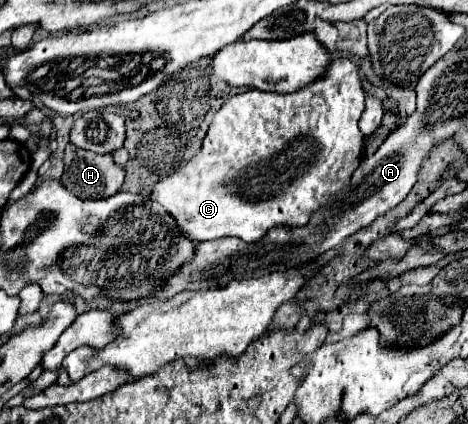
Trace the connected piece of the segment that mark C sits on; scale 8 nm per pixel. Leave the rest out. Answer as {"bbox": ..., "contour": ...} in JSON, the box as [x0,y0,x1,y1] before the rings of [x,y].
{"bbox":[152,59,366,241],"contour":[[[334,59],[322,77],[294,93],[278,95],[248,89],[232,95],[214,115],[198,155],[182,169],[158,181],[152,199],[158,201],[176,219],[182,233],[194,241],[220,237],[258,241],[278,225],[302,227],[330,197],[350,183],[354,169],[360,165],[364,135],[358,129],[358,121],[364,109],[366,91],[358,67],[350,59]]]}

